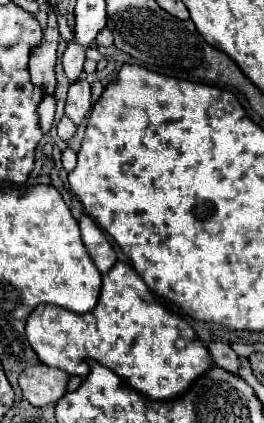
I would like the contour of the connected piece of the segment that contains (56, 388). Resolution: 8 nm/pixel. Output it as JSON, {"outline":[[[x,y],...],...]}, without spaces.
{"outline":[[[45,364],[29,366],[19,376],[19,388],[23,398],[29,400],[31,406],[47,406],[55,404],[67,392],[69,374]]]}

